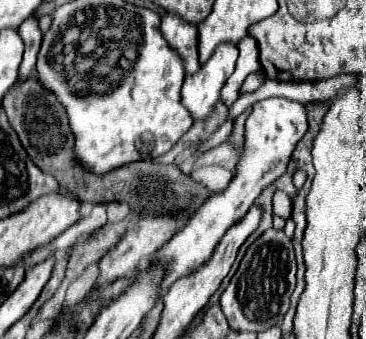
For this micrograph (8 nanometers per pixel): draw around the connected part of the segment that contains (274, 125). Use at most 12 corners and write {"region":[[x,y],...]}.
{"region":[[269,97],[245,121],[231,183],[153,261],[163,293],[207,263],[225,231],[285,173],[303,103]]}

